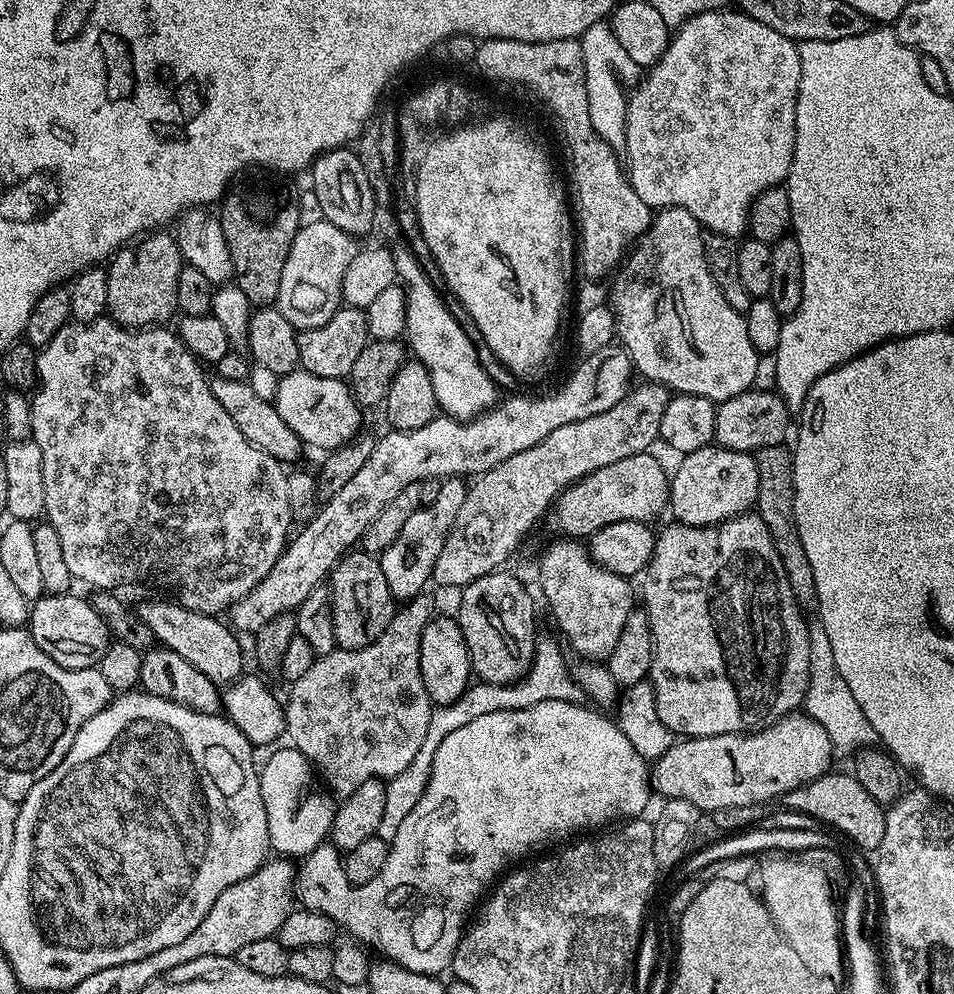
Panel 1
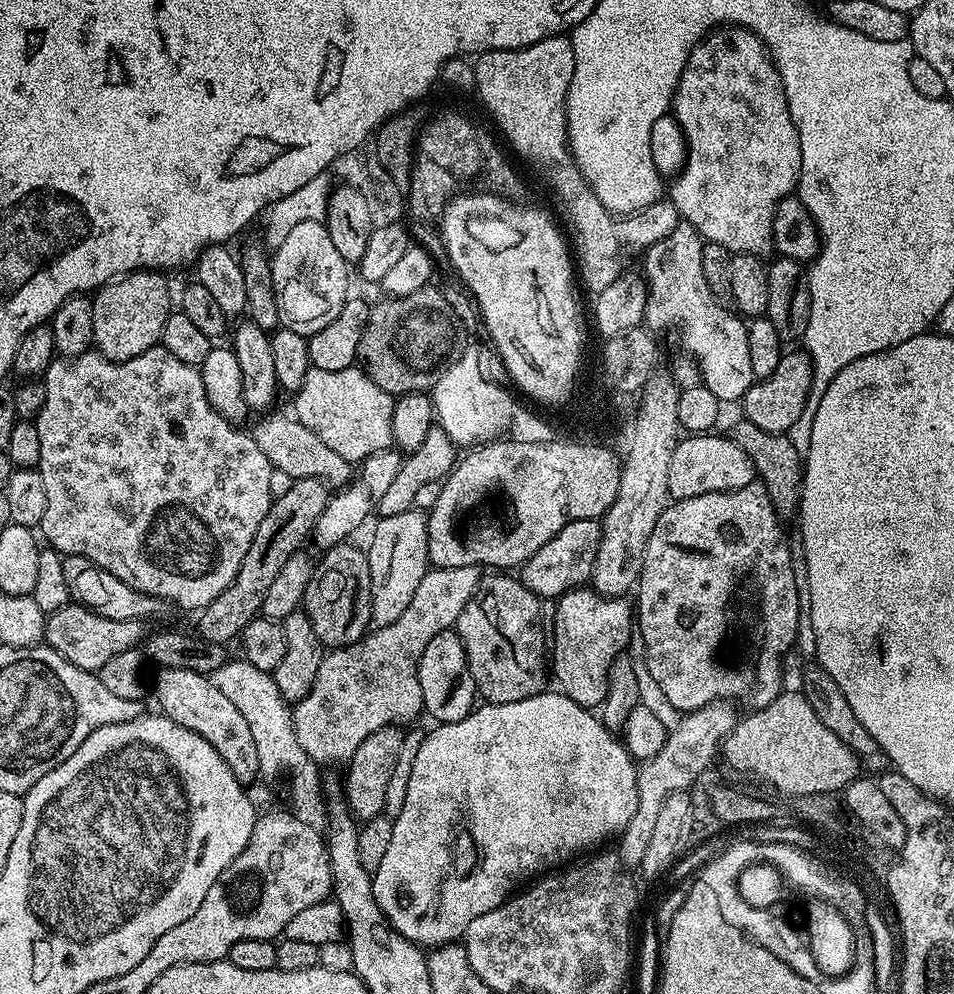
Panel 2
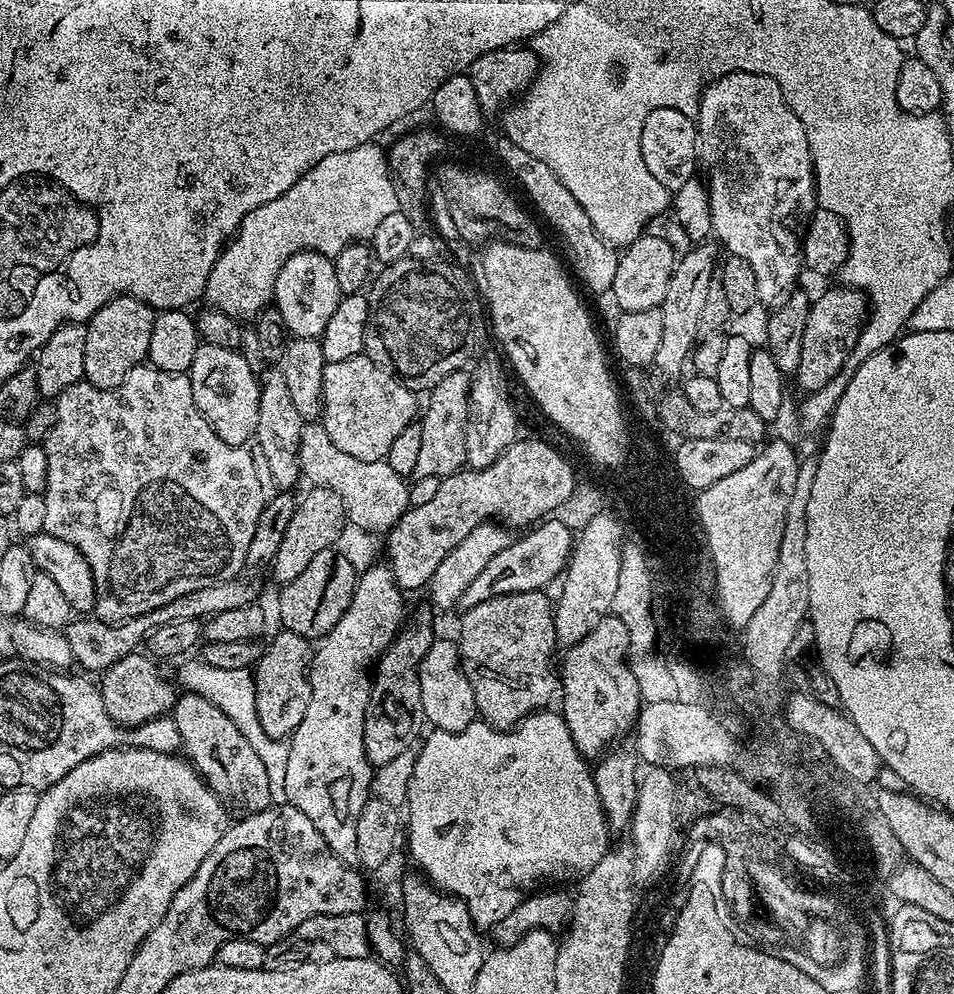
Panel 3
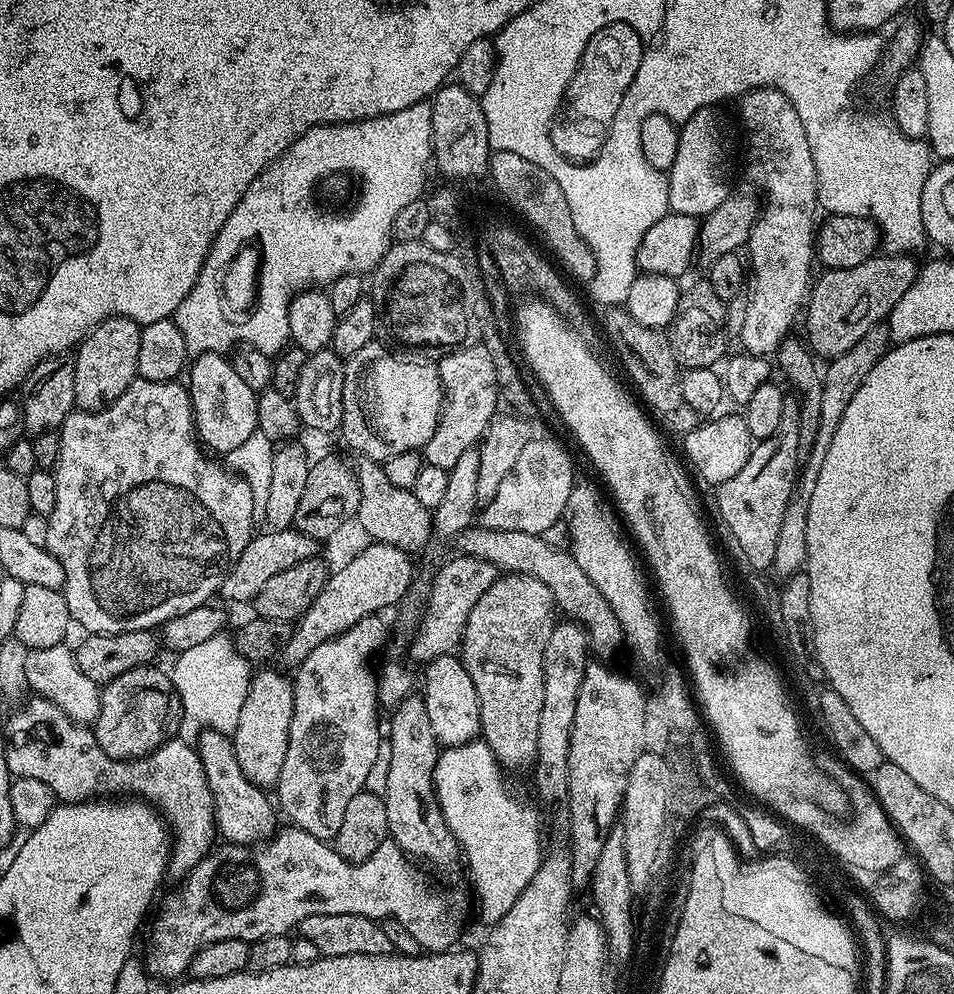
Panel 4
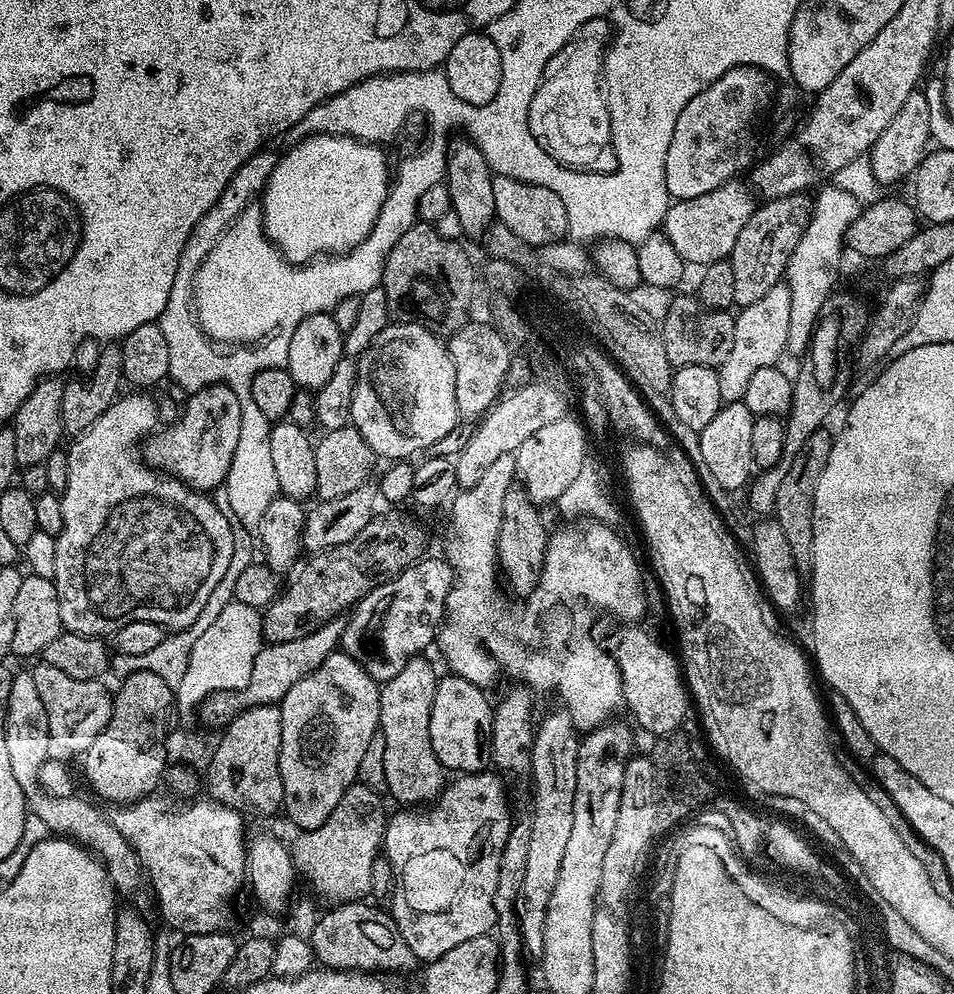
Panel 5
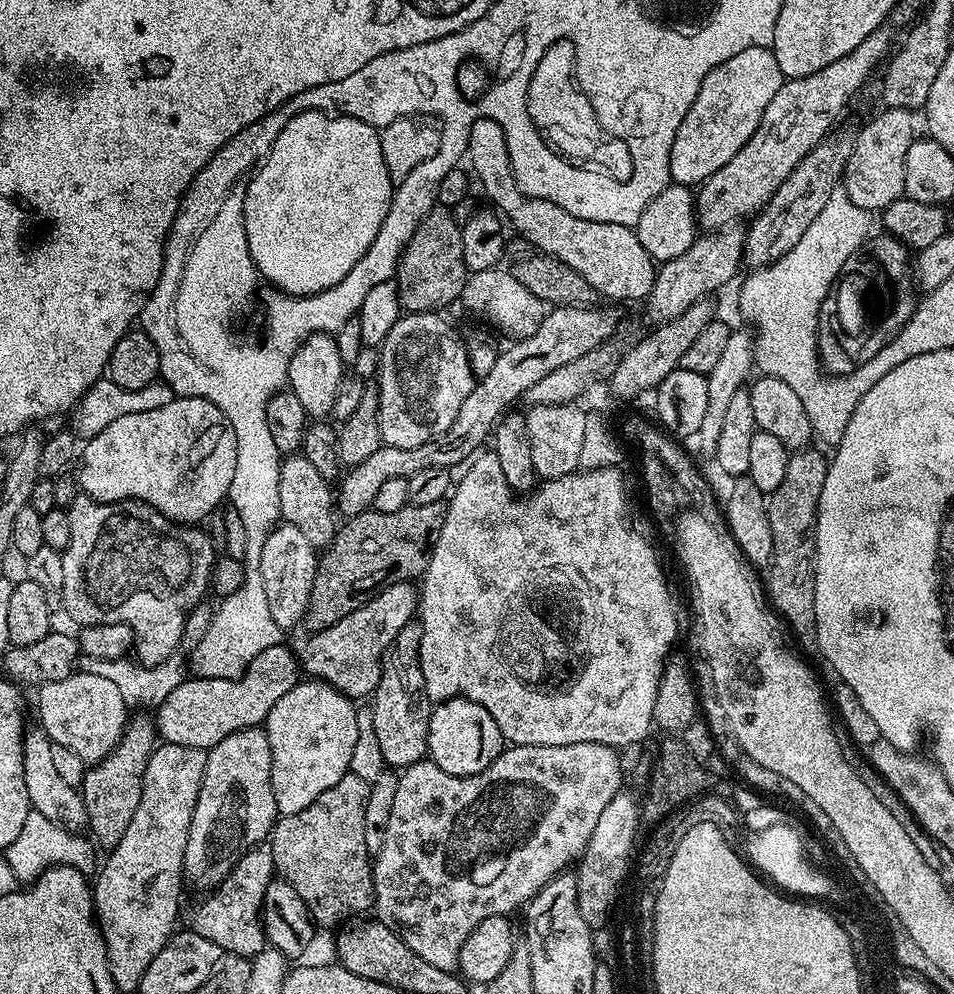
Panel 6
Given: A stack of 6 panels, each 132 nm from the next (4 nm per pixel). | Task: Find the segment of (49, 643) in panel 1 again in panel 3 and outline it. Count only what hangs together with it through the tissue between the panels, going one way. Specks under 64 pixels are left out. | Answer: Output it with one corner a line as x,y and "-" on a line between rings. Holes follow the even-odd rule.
244,579
215,580
210,586
202,586
202,590
190,590
190,594
182,594
182,598
174,598
174,602
166,602
166,606
158,610
150,610
138,618
124,620
121,624
107,624
99,618
73,619
66,629
72,657
77,665
81,664
85,668
85,673
103,674
110,666
114,666
114,662
137,651
147,641
151,632
158,630
158,626
166,626
166,622
203,621
214,614
222,614
222,610
238,610
238,606
257,603
259,586
252,580

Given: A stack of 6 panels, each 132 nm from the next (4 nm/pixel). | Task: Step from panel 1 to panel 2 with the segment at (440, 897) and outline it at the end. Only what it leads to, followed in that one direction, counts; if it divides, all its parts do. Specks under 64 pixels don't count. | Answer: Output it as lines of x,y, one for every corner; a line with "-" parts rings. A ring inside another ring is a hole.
545,690
536,696
522,698
522,702
484,702
469,712
465,720
436,726
425,740
421,739
418,743
418,754
414,754
414,766
410,770
410,782
406,786
406,802
392,820
390,847
382,857
382,866
378,866
378,870
372,873
374,898
382,914
391,922
392,928
398,930
398,934
425,950
459,941
474,918
494,910
517,891
516,883
519,880
531,881
545,870
555,869
561,862
579,857
584,854
579,852
602,843
607,836
619,837
630,818
634,818
634,810
638,810
637,771
637,761
625,748
623,739
617,738
595,711
582,707
559,690

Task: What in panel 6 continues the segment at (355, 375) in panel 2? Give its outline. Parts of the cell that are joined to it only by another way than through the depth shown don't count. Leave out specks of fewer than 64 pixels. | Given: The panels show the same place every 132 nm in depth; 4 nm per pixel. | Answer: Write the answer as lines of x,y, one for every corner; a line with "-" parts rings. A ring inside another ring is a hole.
418,312
415,314
404,314
398,322
394,322
394,330
390,330
390,334
386,334
383,344
378,349
378,367
374,372
376,384
380,387
380,397
378,398
378,426
380,427
380,438
384,444
390,446
402,446
403,448
417,448
422,446
422,442
430,442
434,437
441,436
446,430
450,430
450,426
454,422
454,418
458,418
458,410
462,406
462,402
466,402
466,394
470,394
474,383
472,367
468,361
466,354
466,346
464,345
461,333
455,332
446,321
443,315
436,312

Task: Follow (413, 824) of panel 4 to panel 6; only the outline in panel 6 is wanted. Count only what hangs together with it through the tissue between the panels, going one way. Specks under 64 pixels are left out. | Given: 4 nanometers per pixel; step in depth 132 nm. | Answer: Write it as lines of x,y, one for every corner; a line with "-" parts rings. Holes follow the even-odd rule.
413,622
398,630
394,642
390,642
384,655
380,681
370,700
378,750
382,750
384,763
392,770
409,768
428,756
428,727
434,704
426,694
426,678
422,678
421,638
419,623

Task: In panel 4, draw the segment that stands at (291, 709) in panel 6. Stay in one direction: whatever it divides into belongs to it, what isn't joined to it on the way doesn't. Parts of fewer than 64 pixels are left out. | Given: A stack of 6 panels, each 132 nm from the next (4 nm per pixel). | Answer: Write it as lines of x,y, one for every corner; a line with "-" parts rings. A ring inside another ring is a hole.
380,614
362,618
362,622
350,626
350,630
330,638
330,642
322,642
318,650
310,650
308,657
295,669
292,686
294,718
290,722
286,762
282,762
280,782
275,785
274,792
280,795
279,807
282,812
284,807
295,827
325,842
335,841
338,830
342,830
346,806
350,806
354,794
364,791
366,774
370,774
370,766
374,766
374,758
378,758
382,743
382,712
376,699
378,672
375,667
372,669
372,659
388,636
384,618

